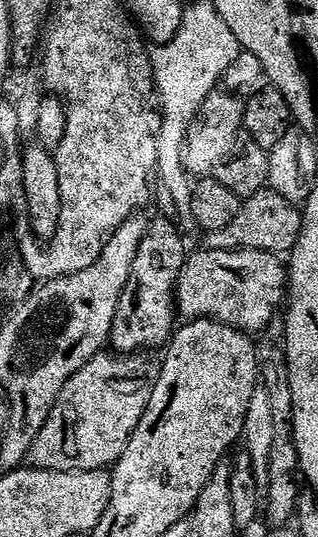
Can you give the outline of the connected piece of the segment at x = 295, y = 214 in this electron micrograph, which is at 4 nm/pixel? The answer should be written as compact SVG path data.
M270 189L257 192L241 204L235 219L223 230L207 233L201 243L205 251L261 251L276 255L292 252L301 235L302 212Z

